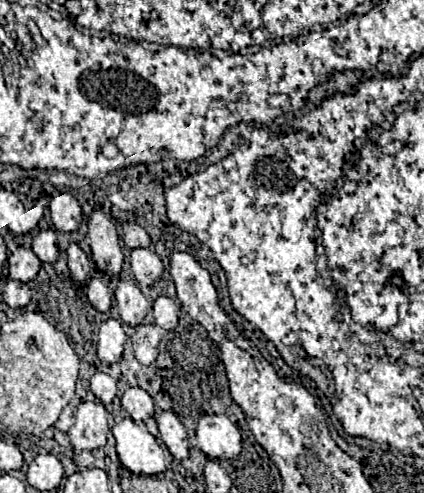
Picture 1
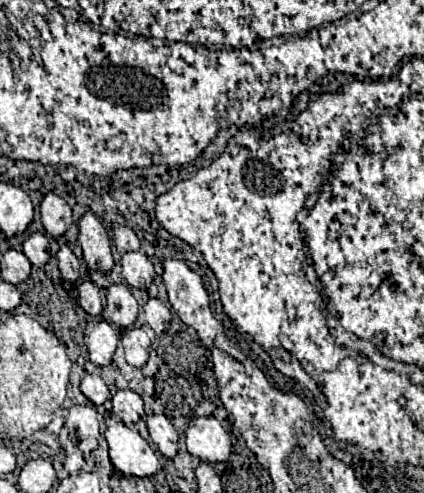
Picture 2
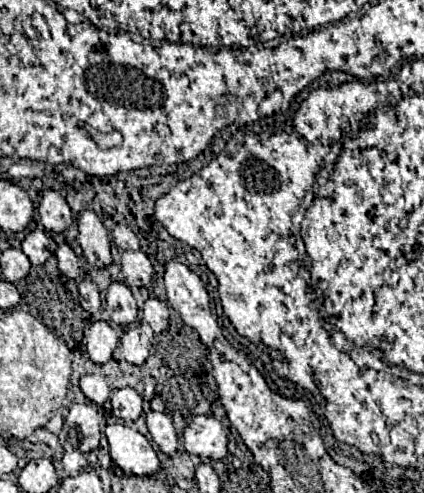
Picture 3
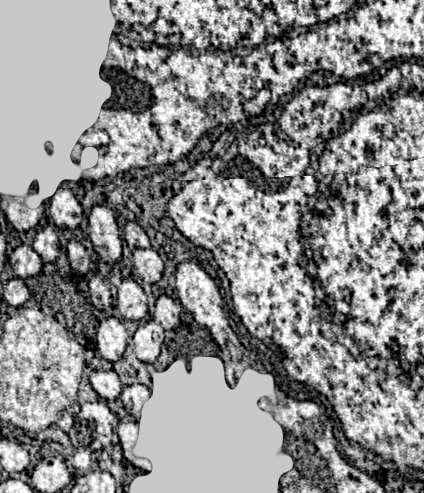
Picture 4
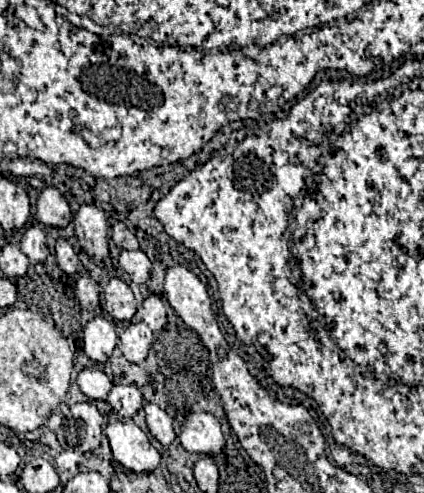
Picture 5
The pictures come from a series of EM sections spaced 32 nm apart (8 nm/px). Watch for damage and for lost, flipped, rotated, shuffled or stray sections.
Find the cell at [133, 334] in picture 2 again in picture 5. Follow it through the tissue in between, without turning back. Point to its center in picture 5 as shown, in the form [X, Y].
[136, 341]

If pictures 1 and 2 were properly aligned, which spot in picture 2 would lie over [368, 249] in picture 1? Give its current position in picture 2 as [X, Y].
[359, 253]

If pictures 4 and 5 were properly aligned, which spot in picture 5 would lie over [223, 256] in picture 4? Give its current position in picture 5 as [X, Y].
[211, 258]

